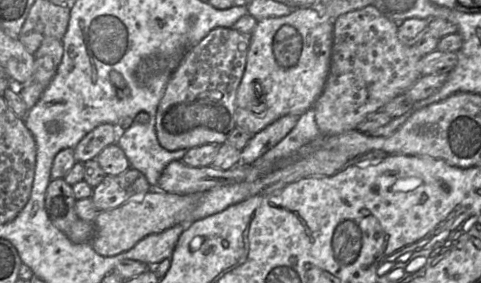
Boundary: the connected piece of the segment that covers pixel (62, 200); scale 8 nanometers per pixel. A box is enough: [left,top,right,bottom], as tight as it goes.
[45,178,95,244]

